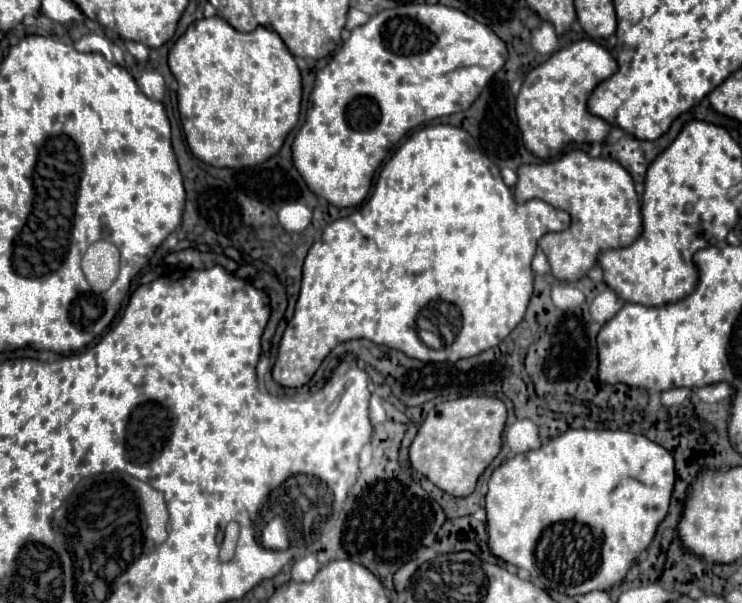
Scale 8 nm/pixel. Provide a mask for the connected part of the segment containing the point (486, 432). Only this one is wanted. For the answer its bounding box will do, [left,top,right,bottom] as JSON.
[410,397,506,497]

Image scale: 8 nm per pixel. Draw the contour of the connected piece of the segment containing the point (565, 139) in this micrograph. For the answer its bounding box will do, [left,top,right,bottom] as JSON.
[516,39,616,159]

